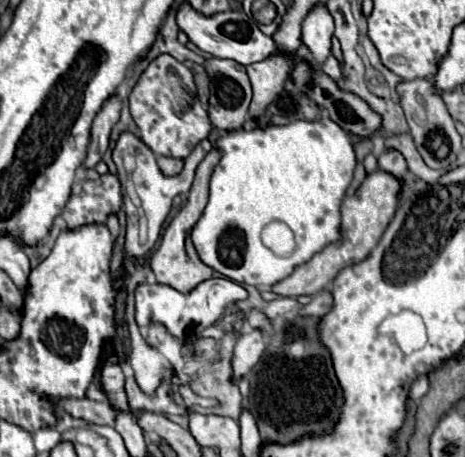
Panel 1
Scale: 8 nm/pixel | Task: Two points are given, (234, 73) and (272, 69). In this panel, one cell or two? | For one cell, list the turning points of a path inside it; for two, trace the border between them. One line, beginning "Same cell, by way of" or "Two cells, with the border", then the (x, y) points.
Two cells, with the border (245, 66), (247, 78), (250, 80), (252, 90), (251, 103), (247, 112), (248, 118)

